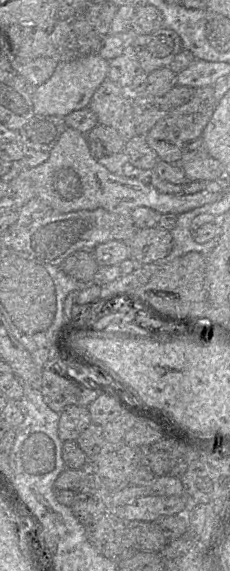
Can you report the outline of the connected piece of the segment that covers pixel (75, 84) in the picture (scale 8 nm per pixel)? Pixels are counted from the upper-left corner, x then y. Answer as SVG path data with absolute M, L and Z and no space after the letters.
M98 54L58 63L53 75L46 82L35 87L34 114L65 117L73 111L88 107L97 88L108 79L108 71L109 61Z

